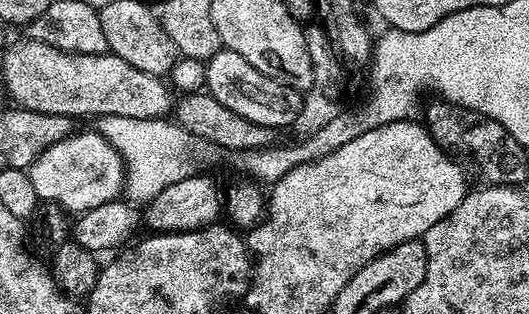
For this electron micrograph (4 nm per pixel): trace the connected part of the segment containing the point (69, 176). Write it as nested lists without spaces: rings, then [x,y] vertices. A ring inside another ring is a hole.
[[[74,132],[69,138],[52,144],[31,163],[28,173],[39,199],[55,202],[67,212],[100,208],[100,204],[115,201],[124,190],[122,158],[111,148],[105,136],[97,132]]]

